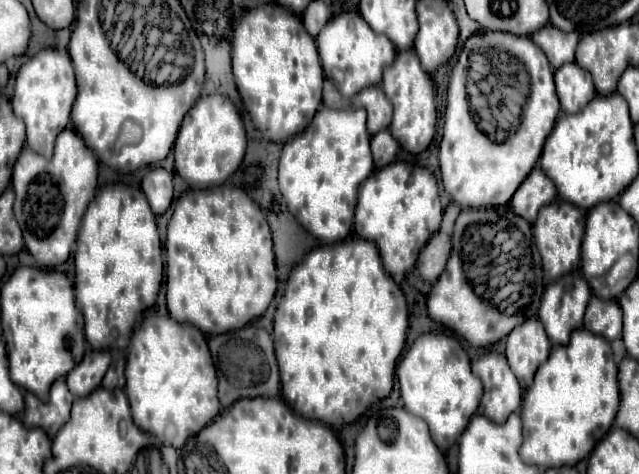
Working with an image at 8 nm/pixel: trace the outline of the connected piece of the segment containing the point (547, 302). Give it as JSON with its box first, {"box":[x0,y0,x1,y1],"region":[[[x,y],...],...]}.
{"box":[539,274,591,346],"region":[[[567,274],[545,290],[539,306],[539,320],[553,346],[567,346],[571,332],[583,326],[589,296],[591,290],[581,274]]]}

